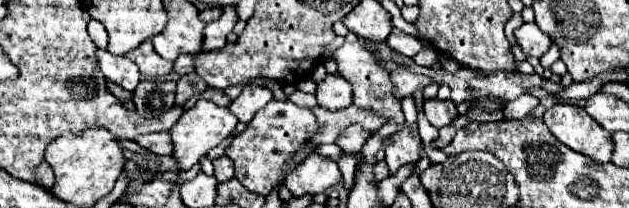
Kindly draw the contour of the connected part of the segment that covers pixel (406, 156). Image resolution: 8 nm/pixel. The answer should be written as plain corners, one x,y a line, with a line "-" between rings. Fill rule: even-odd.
402,128
396,134
392,134
390,144
384,148
386,152
386,164
390,174
394,174
402,164
418,162
420,160
420,136
412,132
410,128

